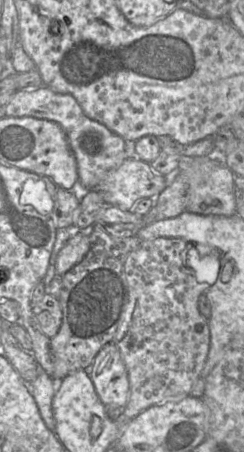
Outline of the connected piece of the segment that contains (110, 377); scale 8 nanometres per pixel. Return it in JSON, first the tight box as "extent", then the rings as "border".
{"extent":[89,343,130,405],"border":[[[108,343],[101,348],[89,367],[89,375],[104,405],[127,405],[130,392],[128,373],[116,344]]]}

